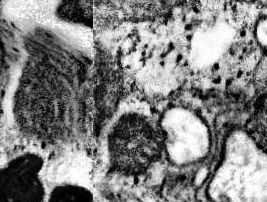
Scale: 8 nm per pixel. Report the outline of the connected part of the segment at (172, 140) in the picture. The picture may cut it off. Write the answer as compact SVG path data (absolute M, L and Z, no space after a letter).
M169 108L161 118L165 132L165 150L175 166L191 166L203 162L211 152L211 136L201 116L189 108Z

